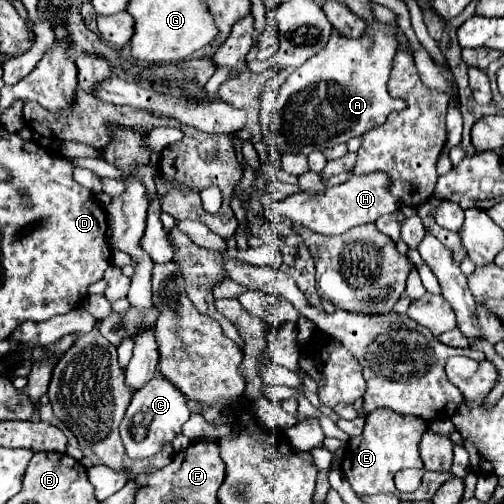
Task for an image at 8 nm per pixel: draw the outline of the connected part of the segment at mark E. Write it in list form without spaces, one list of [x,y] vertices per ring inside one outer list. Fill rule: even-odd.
[[[376,409],[366,417],[366,427],[364,433],[356,439],[348,441],[348,447],[344,451],[342,459],[342,473],[348,479],[350,487],[356,491],[360,497],[362,495],[376,495],[376,493],[394,493],[400,499],[432,499],[438,487],[452,477],[452,473],[424,473],[420,489],[414,493],[400,493],[394,485],[394,475],[400,469],[406,467],[416,467],[422,469],[422,459],[418,455],[418,445],[422,439],[423,433],[427,430],[428,425],[423,419],[416,419],[414,415],[402,415],[394,413],[390,409]],[[398,421],[402,423],[398,427]]]

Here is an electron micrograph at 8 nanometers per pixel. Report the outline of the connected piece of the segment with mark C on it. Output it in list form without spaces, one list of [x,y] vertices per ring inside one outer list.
[[[156,373],[144,387],[140,387],[140,391],[136,391],[132,397],[124,421],[120,423],[120,435],[128,457],[132,459],[152,457],[162,449],[164,441],[172,441],[174,435],[182,431],[182,425],[190,417],[186,401],[188,399],[184,397],[184,393],[180,393],[180,389],[174,387],[162,373]]]

